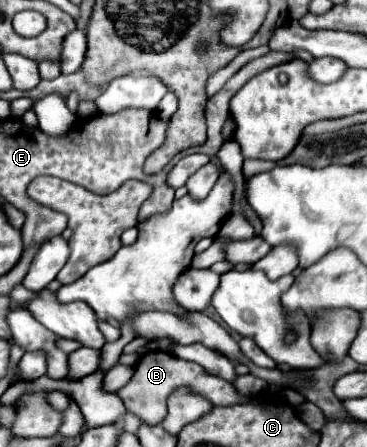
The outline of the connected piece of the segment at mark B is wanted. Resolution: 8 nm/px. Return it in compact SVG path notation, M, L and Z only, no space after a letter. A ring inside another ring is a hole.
M157 349L155 353L147 353L139 359L139 363L135 365L135 375L131 377L131 381L123 389L119 389L119 397L123 399L127 411L141 417L143 423L157 425L163 421L163 417L167 413L169 393L175 391L177 387L189 387L195 393L201 393L203 397L207 397L213 405L237 405L237 403L251 403L253 401L251 397L237 393L229 381L221 381L221 377L207 373L201 365L191 363L191 361L183 361L183 359L173 357L171 353L161 351L161 349Z

